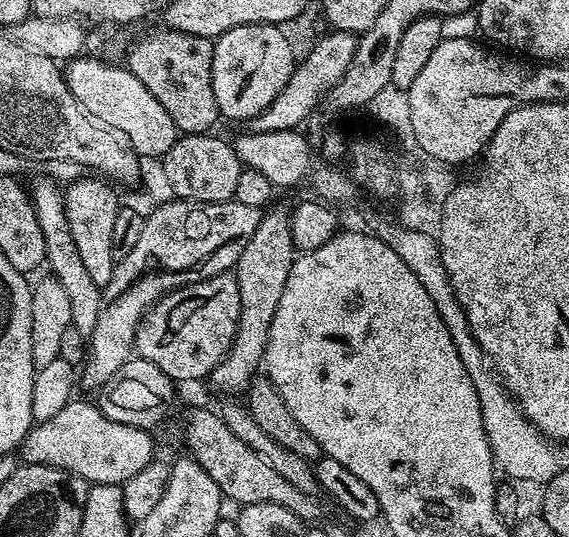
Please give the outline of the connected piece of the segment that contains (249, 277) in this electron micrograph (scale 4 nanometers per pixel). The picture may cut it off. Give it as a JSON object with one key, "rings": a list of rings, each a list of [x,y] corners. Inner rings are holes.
{"rings":[[[273,209],[269,210],[271,213],[267,217],[266,214],[259,216],[256,231],[252,231],[252,235],[246,240],[246,246],[236,266],[240,287],[238,330],[224,359],[210,372],[208,378],[208,384],[218,393],[238,395],[250,388],[251,381],[263,364],[272,319],[276,315],[280,295],[284,295],[284,283],[288,283],[288,275],[296,260],[296,250],[290,230],[291,210]]]}

